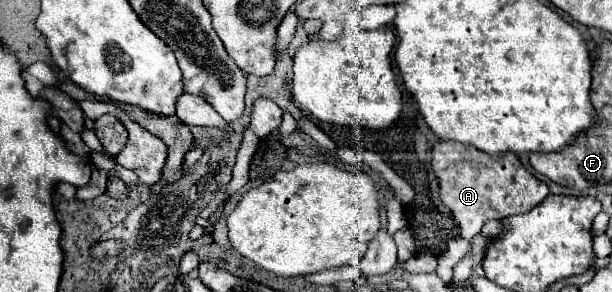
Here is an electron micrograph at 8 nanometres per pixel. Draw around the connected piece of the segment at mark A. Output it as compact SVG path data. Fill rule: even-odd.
M446 140L434 142L430 152L432 170L440 186L440 202L450 210L458 224L458 234L466 240L478 236L486 220L502 220L512 214L530 212L550 192L544 182L540 182L532 172L524 168L514 152L506 152L502 156L486 156L486 152L478 152L474 146Z

